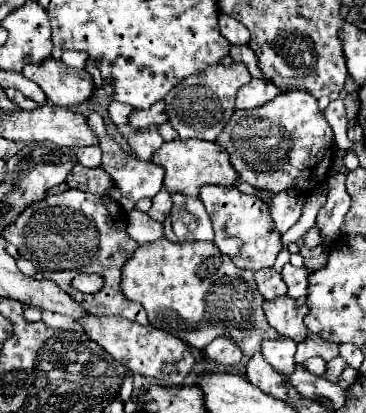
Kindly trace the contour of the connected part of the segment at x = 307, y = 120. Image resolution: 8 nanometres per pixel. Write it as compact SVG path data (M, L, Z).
M308 92L278 94L254 110L236 110L218 136L218 144L230 154L240 180L256 190L300 190L308 194L326 182L332 168L332 128Z

